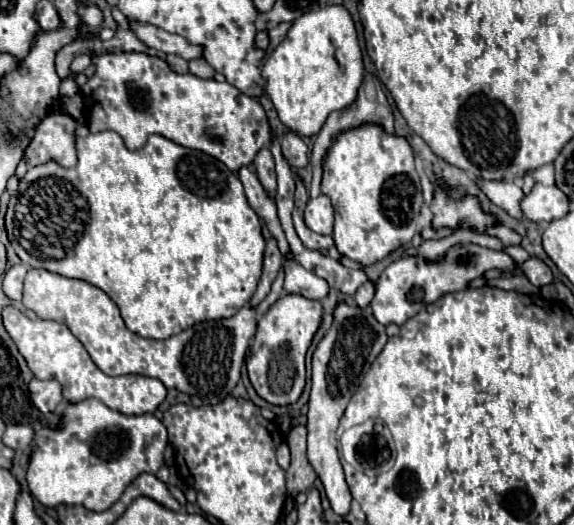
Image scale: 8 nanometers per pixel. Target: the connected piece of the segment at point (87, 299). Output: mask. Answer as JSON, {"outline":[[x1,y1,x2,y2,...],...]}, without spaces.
{"outline":[[281,267,267,299,257,307,243,307,229,319,203,321,179,335,173,335,165,341,143,339,129,331,119,315,117,305,111,297,81,279,67,279,45,269,29,269,25,277,23,305,37,313,41,319,53,319,65,323,71,333,83,343,93,363,105,375,143,375,163,381,167,389,177,389,187,395,199,397,205,405,217,405,235,389,241,367,245,361,249,339,255,333,257,313,265,313,277,297,284,294,284,270]]}

